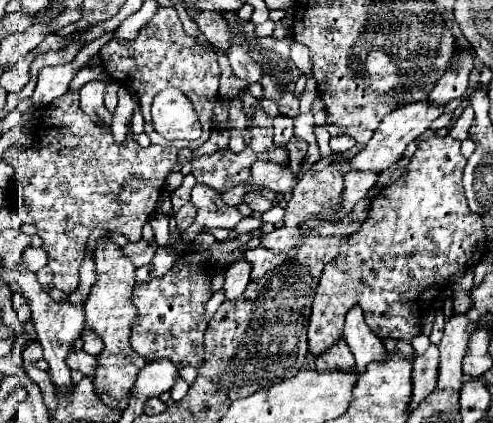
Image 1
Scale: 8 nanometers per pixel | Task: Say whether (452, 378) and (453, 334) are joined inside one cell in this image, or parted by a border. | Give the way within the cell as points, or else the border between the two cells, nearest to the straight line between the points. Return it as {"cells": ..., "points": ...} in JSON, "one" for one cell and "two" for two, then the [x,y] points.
{"cells":"one","points":[[456,357]]}

